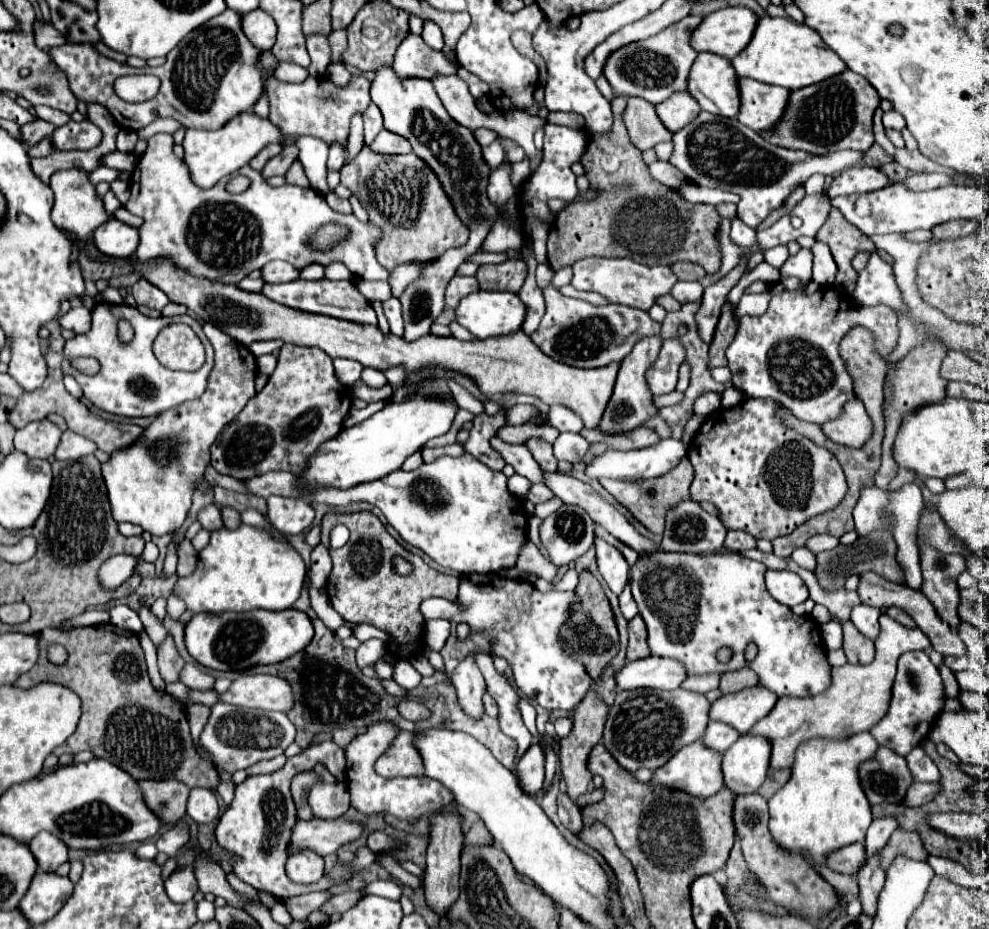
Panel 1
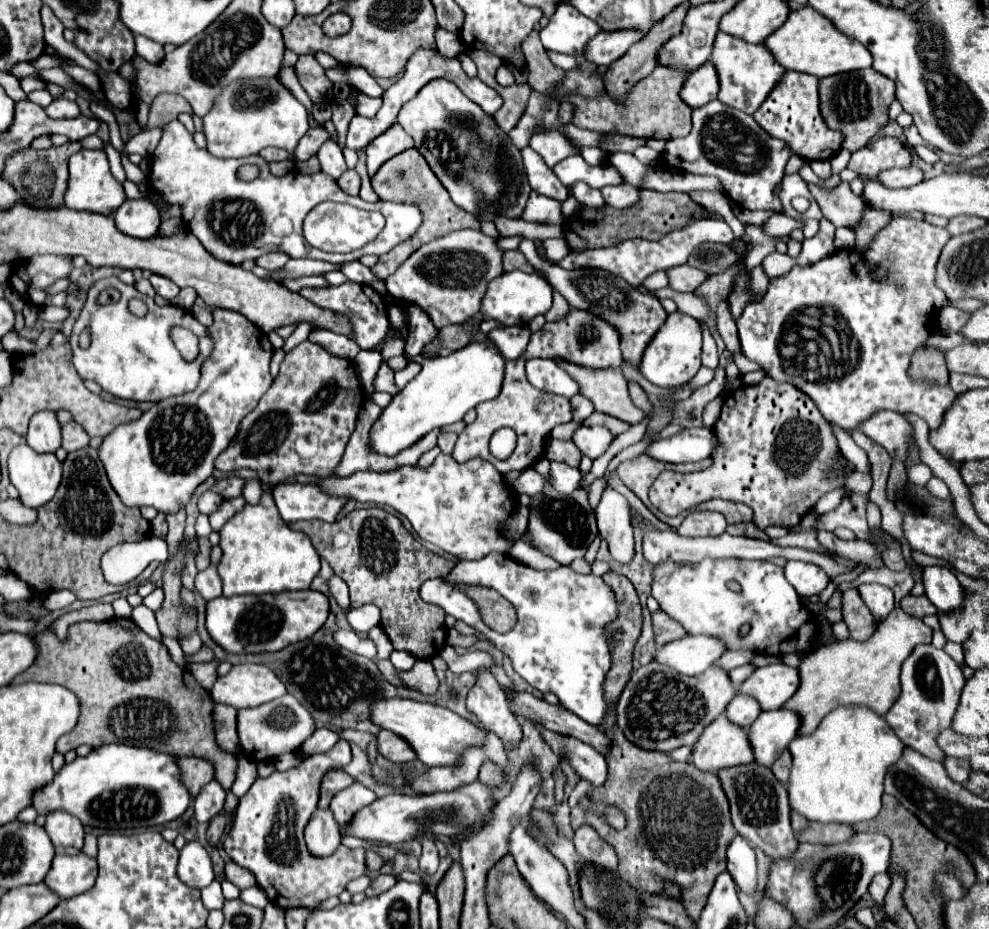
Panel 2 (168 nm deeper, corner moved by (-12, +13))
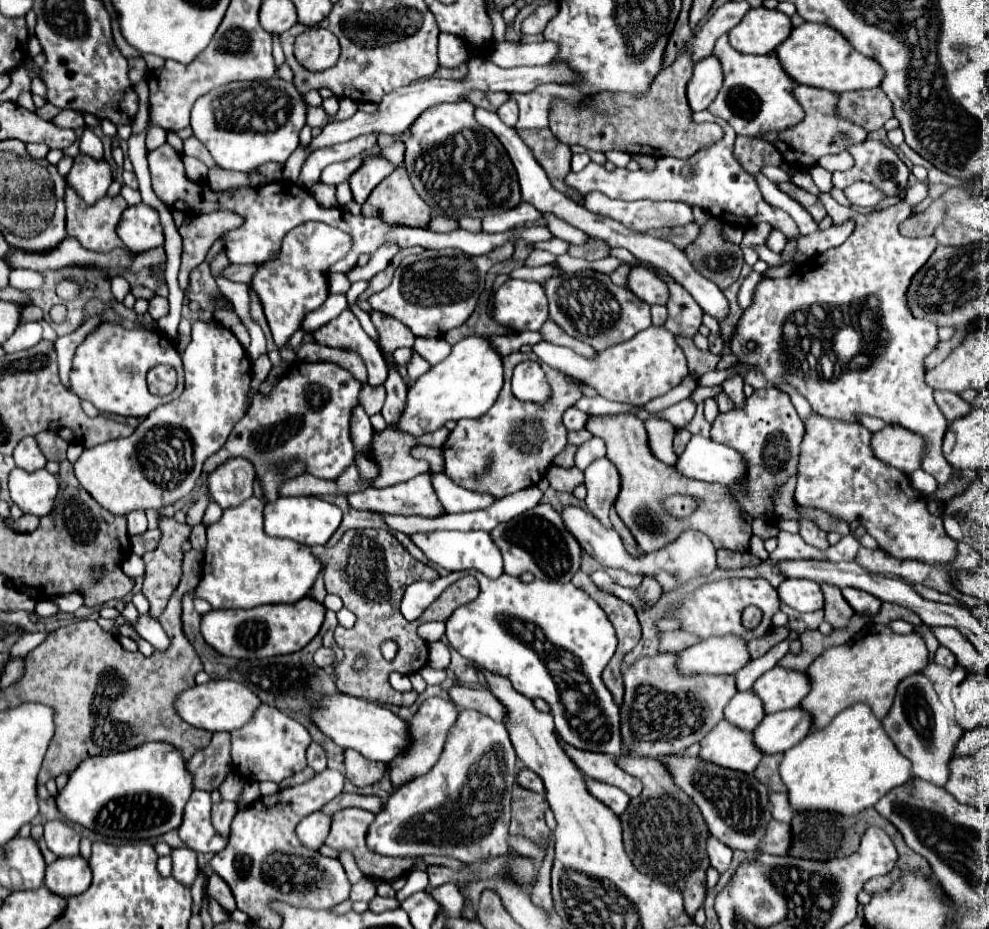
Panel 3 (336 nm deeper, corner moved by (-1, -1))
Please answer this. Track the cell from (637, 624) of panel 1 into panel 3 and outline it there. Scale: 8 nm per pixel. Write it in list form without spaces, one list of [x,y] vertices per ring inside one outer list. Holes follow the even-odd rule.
[[[673,630],[673,632],[663,632],[661,634],[661,652],[681,652],[693,644],[701,642],[699,636],[689,634],[685,630]]]

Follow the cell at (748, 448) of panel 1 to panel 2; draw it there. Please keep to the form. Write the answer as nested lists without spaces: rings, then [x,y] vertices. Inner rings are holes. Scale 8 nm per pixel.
[[[766,376],[756,386],[740,386],[728,392],[722,414],[712,430],[718,444],[712,452],[710,468],[692,474],[676,474],[666,470],[652,484],[650,502],[666,516],[676,516],[710,498],[724,498],[748,504],[754,512],[754,524],[762,530],[768,526],[792,528],[816,506],[824,494],[842,488],[848,478],[846,468],[840,464],[840,460],[836,460],[840,458],[840,448],[830,422],[812,404],[810,396],[804,396],[804,392],[792,384],[774,382]]]

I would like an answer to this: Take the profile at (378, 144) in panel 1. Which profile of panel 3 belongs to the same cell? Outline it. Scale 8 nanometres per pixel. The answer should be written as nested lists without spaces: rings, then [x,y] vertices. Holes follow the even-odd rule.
[[[385,156],[367,158],[363,162],[363,166],[357,170],[357,174],[353,174],[349,178],[353,200],[357,204],[363,204],[367,200],[367,196],[371,194],[371,190],[391,172],[393,172],[393,166],[389,166],[389,160]]]

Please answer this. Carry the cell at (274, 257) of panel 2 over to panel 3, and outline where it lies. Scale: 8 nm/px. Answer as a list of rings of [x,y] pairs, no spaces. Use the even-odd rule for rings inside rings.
[[[229,264],[221,274],[227,278],[227,280],[233,280],[233,282],[249,282],[251,276],[255,272],[255,266],[237,266],[237,264]]]

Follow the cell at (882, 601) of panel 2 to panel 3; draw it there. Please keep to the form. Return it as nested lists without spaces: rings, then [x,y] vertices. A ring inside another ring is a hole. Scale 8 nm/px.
[[[843,588],[843,598],[847,598],[857,614],[877,614],[877,608],[881,606],[879,598],[873,598],[871,594],[857,588]]]

